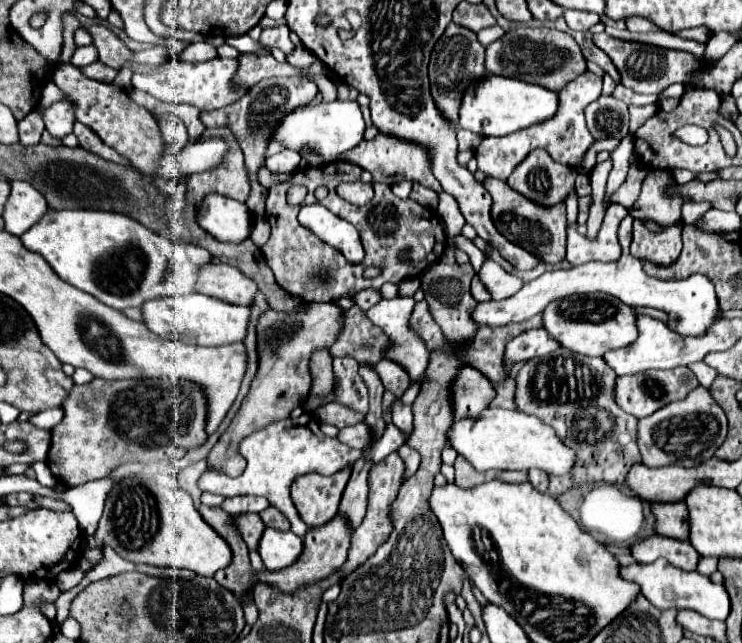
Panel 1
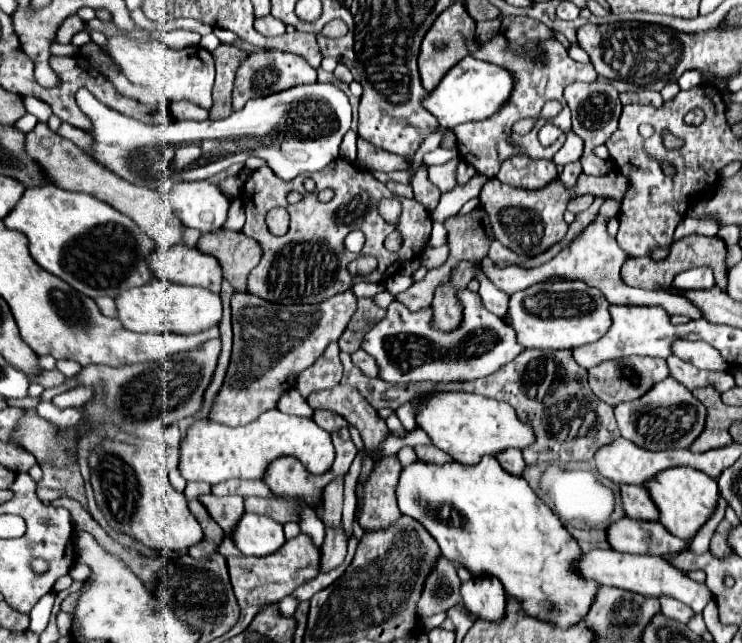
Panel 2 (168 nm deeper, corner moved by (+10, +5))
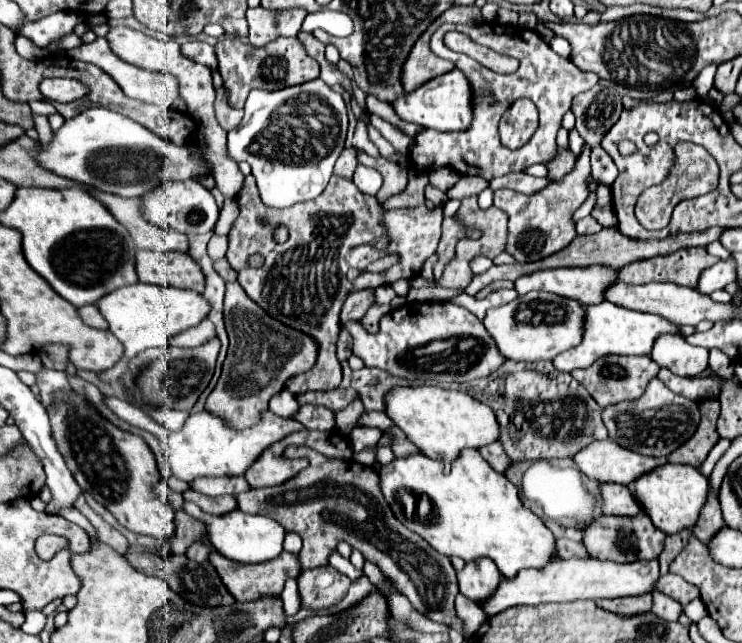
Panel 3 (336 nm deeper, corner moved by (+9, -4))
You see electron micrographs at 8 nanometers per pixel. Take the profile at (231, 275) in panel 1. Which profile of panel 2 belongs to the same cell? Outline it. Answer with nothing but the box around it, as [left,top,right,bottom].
[149,244,223,294]

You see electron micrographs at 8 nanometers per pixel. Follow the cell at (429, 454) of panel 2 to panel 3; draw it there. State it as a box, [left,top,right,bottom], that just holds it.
[386,427,418,457]

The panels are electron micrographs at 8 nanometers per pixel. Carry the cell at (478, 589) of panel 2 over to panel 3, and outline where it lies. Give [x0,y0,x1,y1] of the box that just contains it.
[458,559,500,603]

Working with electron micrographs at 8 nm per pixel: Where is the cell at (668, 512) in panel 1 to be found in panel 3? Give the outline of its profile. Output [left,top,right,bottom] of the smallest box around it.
[600,483,640,515]

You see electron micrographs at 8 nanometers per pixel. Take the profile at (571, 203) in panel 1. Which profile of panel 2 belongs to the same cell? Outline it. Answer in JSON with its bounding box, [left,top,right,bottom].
[559,162,581,190]

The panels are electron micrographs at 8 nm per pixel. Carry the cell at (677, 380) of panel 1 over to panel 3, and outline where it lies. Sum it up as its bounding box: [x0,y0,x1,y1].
[570,355,660,407]

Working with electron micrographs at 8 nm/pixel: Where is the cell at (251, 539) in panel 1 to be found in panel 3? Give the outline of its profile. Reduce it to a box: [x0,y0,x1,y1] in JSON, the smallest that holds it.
[184,489,236,515]

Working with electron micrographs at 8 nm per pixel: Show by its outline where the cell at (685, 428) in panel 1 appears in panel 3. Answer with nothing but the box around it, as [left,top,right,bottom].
[602,377,700,457]

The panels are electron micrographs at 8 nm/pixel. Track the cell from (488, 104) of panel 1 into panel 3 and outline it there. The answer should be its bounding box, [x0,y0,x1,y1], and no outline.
[390,69,472,131]

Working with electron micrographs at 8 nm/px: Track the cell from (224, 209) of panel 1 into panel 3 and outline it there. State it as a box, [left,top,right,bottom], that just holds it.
[142,179,218,233]

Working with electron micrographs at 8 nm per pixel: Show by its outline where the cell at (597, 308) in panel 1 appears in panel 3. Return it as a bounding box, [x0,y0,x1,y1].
[484,291,582,361]

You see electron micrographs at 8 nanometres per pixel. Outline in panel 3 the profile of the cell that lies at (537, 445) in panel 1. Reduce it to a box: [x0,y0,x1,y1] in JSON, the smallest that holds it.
[384,387,498,463]

